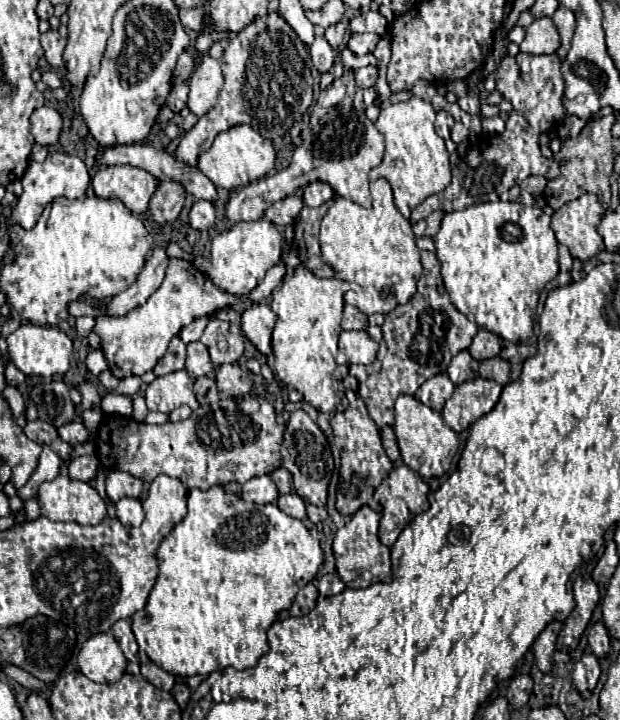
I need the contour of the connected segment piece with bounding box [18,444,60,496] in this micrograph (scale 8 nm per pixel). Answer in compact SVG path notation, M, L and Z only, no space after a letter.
M44 444L44 446L42 446L40 460L38 460L38 468L34 470L34 474L30 476L30 480L26 482L26 486L18 490L18 494L26 496L26 492L30 492L30 490L32 490L32 492L38 490L38 486L40 486L42 482L52 480L52 478L58 476L58 468L60 468L60 458L52 452L50 446Z

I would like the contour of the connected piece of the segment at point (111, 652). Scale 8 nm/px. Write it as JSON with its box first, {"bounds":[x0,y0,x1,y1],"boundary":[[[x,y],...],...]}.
{"bounds":[78,634,126,682],"boundary":[[[112,634],[90,636],[78,654],[80,672],[92,682],[116,682],[122,678],[126,658]]]}

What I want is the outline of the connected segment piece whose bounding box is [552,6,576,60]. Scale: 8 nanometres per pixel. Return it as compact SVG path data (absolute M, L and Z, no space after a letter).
M560 6L560 8L554 12L552 22L556 24L556 28L558 28L560 36L562 36L562 48L560 48L556 54L560 56L560 60L564 60L566 54L568 54L568 50L570 50L570 40L572 40L574 30L576 30L574 12L568 10L568 8L564 8L564 6Z

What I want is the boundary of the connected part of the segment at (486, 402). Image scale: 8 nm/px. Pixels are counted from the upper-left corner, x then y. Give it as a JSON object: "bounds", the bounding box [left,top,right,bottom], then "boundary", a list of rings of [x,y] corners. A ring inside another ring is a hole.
{"bounds":[442,378,502,432],"boundary":[[[474,378],[458,384],[442,410],[446,424],[456,432],[468,430],[478,418],[494,408],[500,390],[502,386],[484,378]]]}

